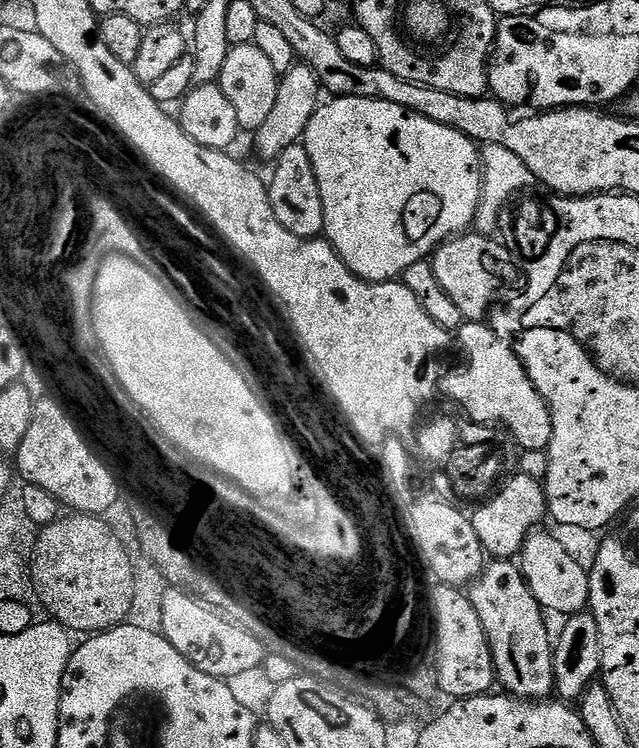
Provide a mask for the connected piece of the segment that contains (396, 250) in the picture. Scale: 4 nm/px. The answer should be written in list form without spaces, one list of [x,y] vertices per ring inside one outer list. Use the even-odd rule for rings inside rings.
[[[337,96],[327,101],[329,104],[321,103],[316,109],[316,113],[310,118],[310,122],[304,131],[303,145],[306,154],[310,154],[310,162],[314,166],[314,174],[318,178],[318,190],[322,190],[322,210],[324,211],[324,230],[323,235],[326,237],[332,249],[336,251],[341,262],[345,264],[355,276],[359,276],[362,280],[367,280],[373,284],[382,284],[385,282],[395,281],[397,278],[403,277],[404,271],[410,266],[414,266],[414,262],[419,260],[428,260],[432,253],[444,243],[445,240],[451,240],[453,236],[467,233],[473,227],[476,219],[476,211],[480,205],[480,195],[482,194],[482,186],[484,185],[484,177],[480,166],[481,149],[475,140],[466,138],[466,134],[462,134],[458,130],[450,130],[450,126],[438,126],[438,122],[430,122],[430,118],[422,118],[422,114],[414,114],[410,110],[406,110],[402,106],[394,106],[390,102],[382,102],[374,98],[346,98],[345,96]]]

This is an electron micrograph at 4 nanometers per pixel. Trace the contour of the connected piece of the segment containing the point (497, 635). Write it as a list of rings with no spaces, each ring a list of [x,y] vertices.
[[[498,559],[485,563],[480,575],[467,585],[466,595],[484,623],[499,687],[522,700],[549,699],[554,692],[553,649],[546,636],[544,609],[534,598],[519,563]]]

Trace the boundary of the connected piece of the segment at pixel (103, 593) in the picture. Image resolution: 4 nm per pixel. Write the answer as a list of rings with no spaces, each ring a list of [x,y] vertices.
[[[64,514],[53,524],[45,527],[37,538],[36,549],[34,550],[32,560],[32,580],[40,592],[43,592],[44,600],[47,601],[48,607],[52,608],[52,612],[55,612],[56,616],[60,616],[61,624],[73,633],[84,632],[83,634],[99,634],[108,631],[109,628],[118,628],[128,620],[125,613],[128,610],[129,601],[132,598],[132,576],[129,571],[128,560],[125,560],[124,552],[121,552],[120,546],[116,543],[116,539],[113,539],[108,528],[105,528],[107,522],[107,519],[101,518],[100,516]]]

